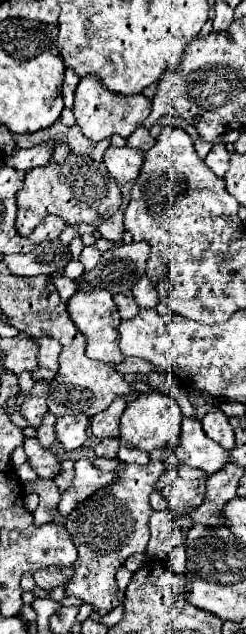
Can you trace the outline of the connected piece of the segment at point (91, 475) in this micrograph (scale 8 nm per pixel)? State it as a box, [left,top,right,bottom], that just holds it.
[58,458,116,516]

